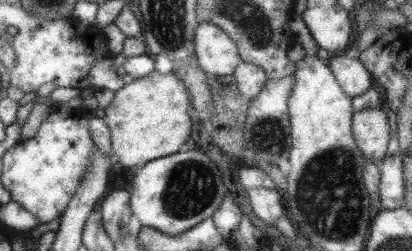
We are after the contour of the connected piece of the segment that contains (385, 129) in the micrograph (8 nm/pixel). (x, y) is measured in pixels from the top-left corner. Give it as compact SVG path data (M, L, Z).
M384 106L354 111L352 131L365 159L383 161L391 133L387 109Z

